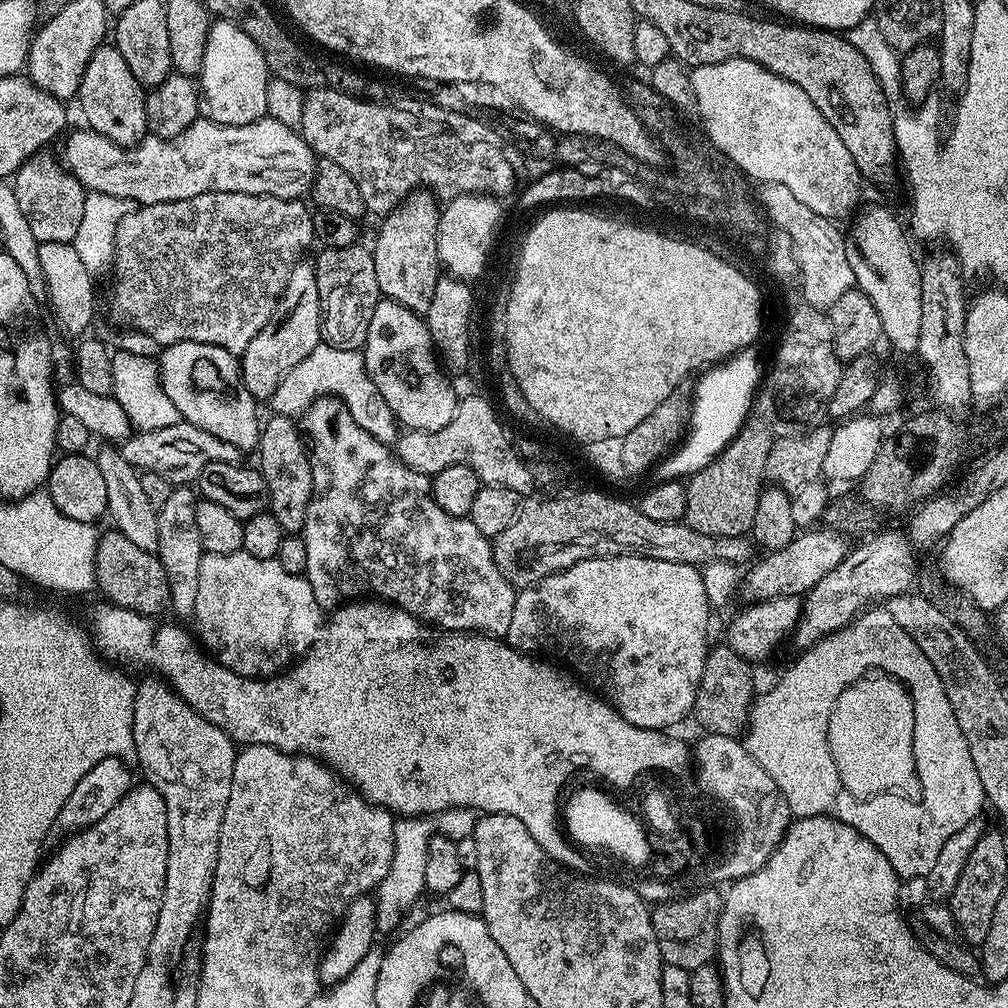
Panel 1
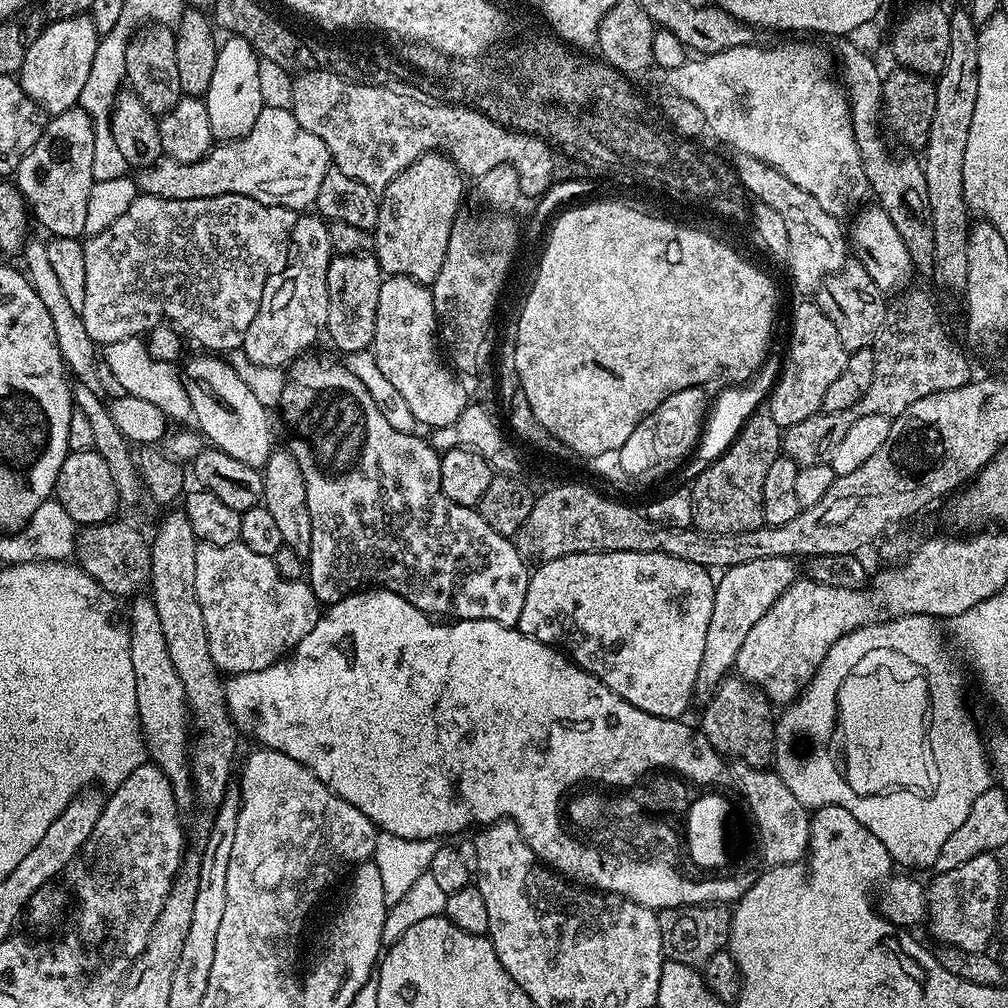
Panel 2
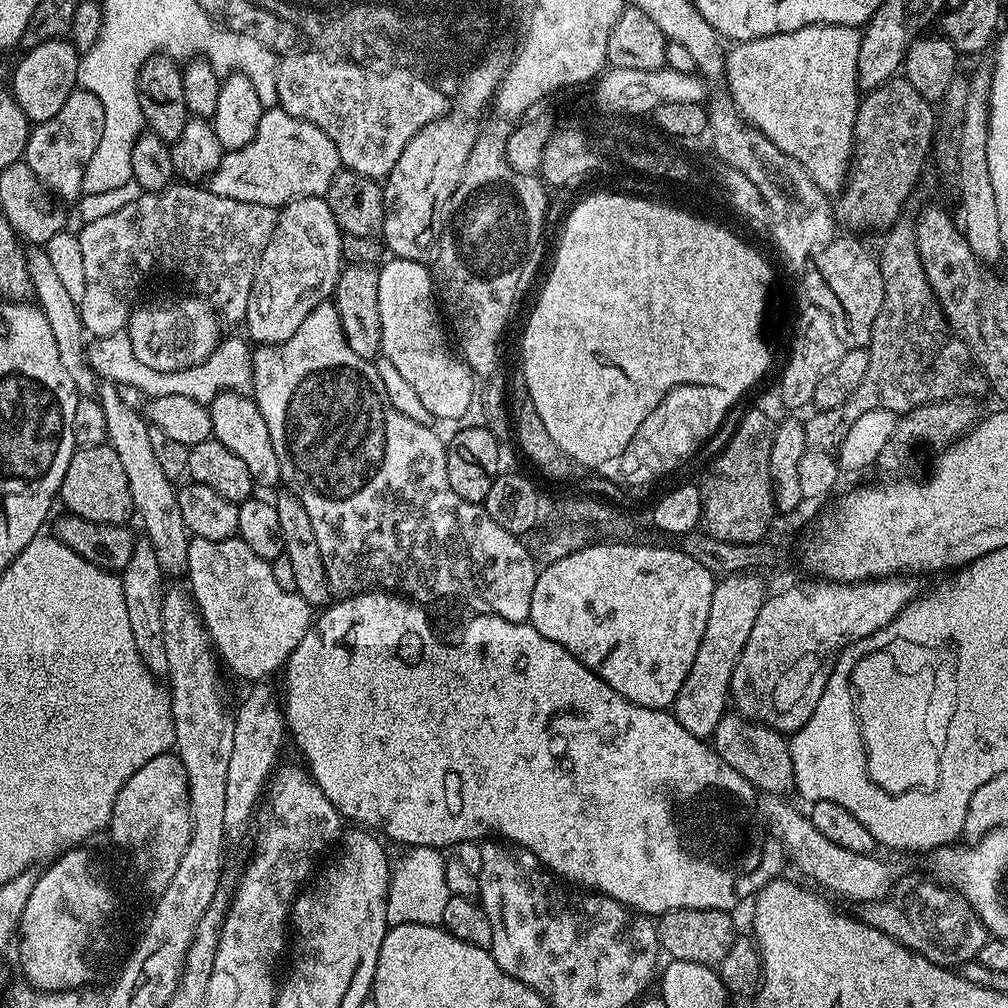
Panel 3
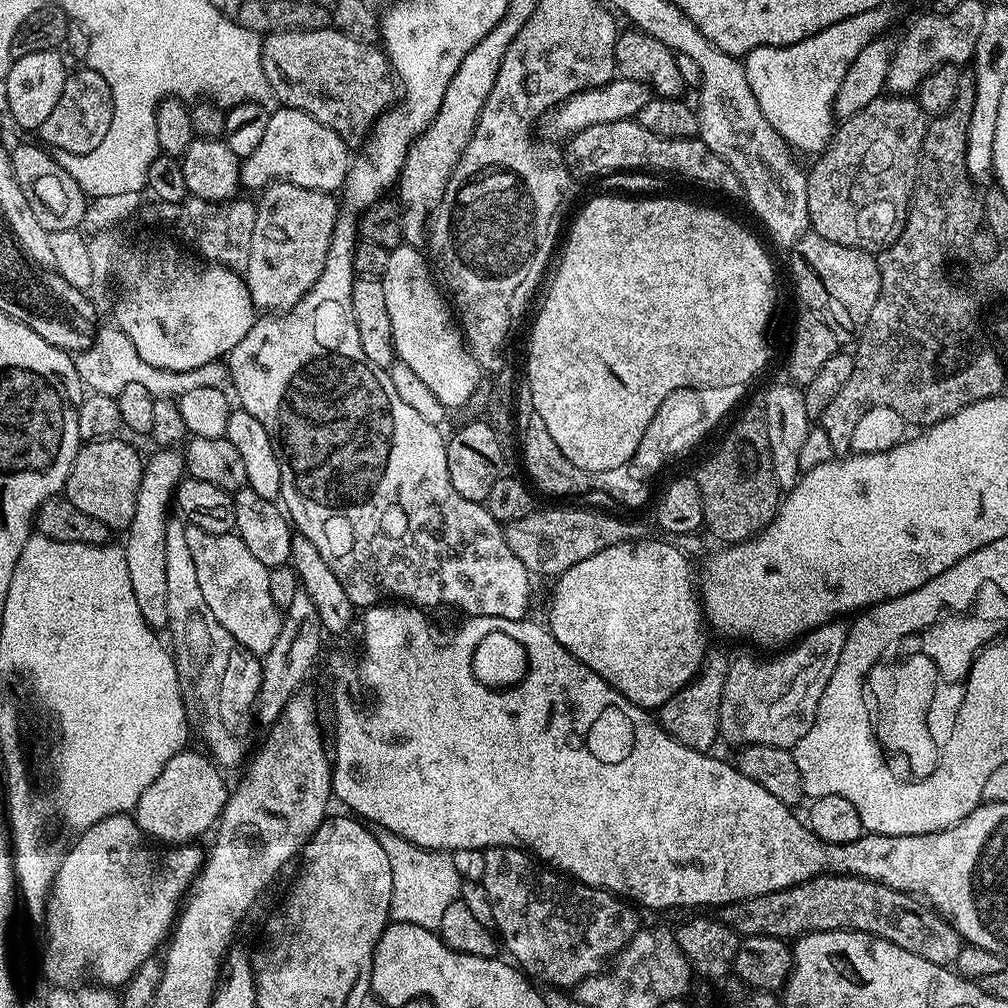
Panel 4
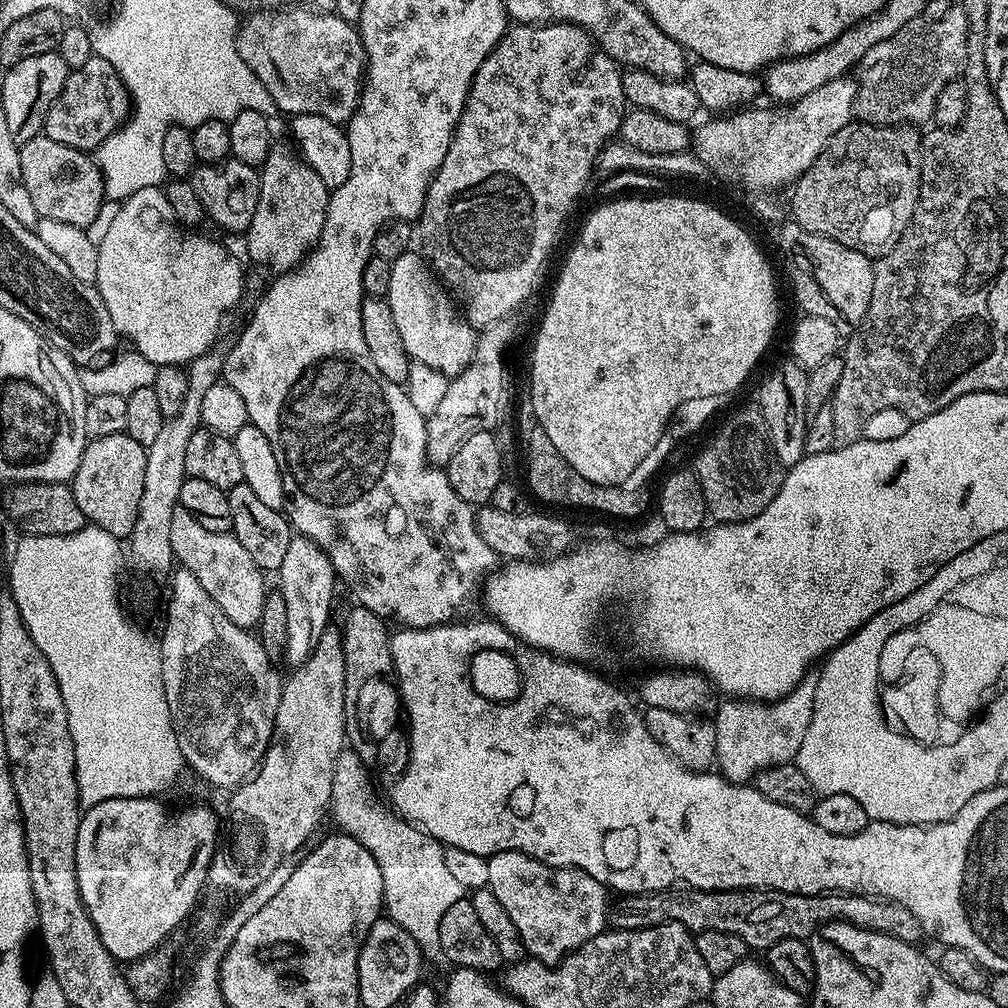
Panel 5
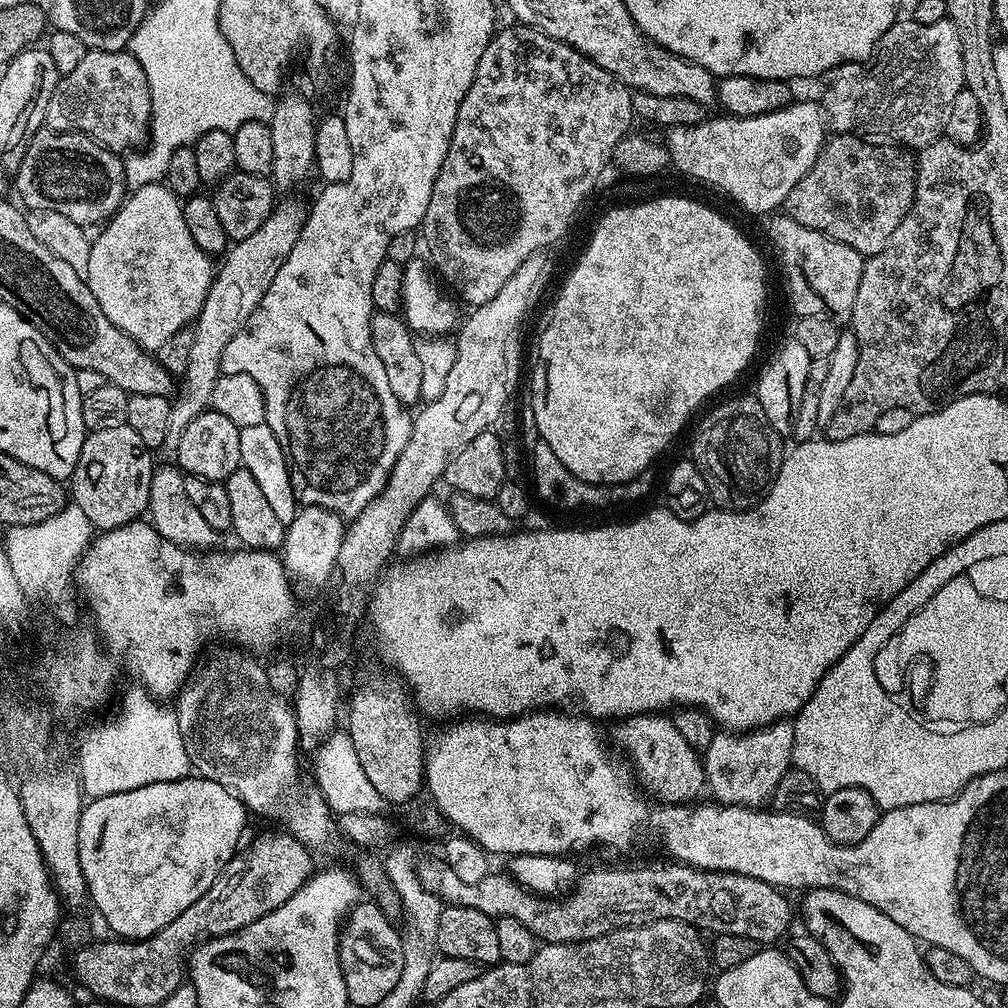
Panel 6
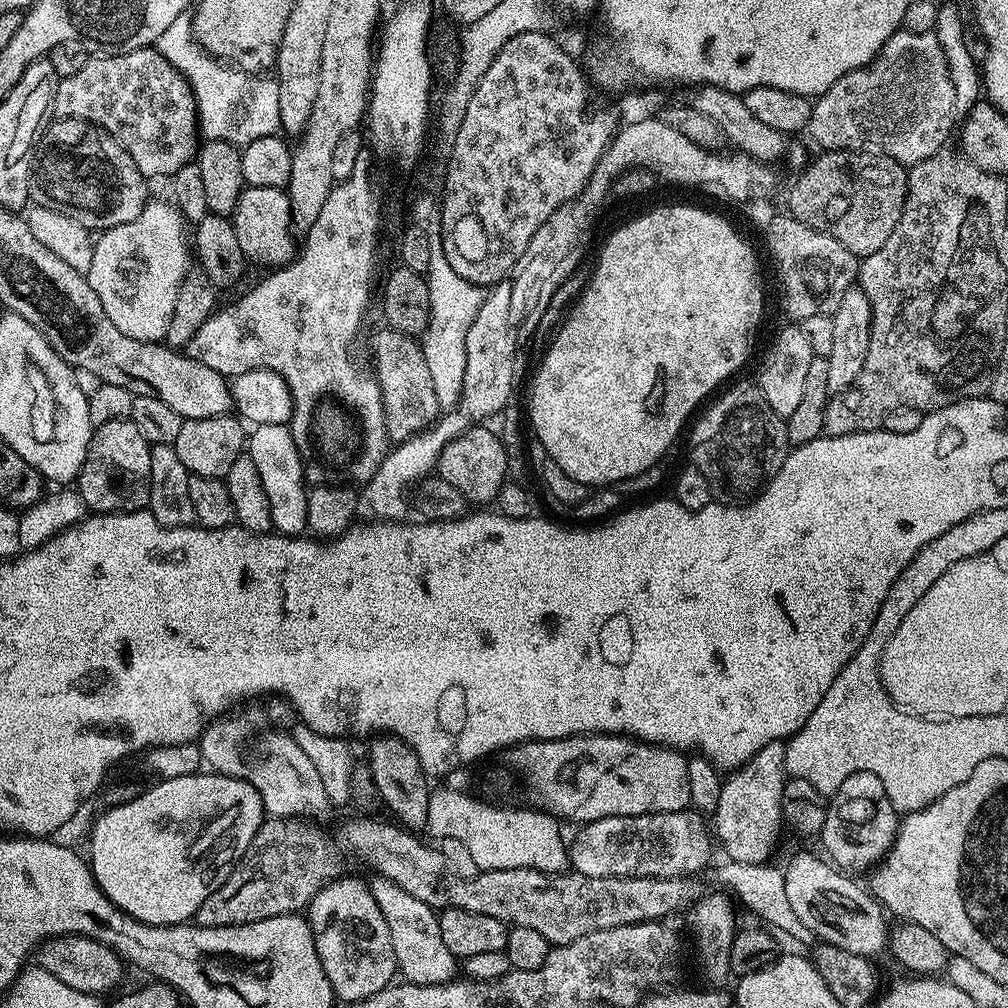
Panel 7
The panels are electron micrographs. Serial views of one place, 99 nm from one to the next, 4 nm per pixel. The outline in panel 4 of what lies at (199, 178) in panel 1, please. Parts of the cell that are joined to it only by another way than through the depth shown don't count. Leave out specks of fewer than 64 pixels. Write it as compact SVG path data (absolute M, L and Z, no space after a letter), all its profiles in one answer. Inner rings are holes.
M280 106L268 117L258 150L243 157L240 182L245 189L263 190L276 181L336 194L343 189L344 180L348 177L348 152L349 145L334 130L330 130L330 126L318 122L302 110Z

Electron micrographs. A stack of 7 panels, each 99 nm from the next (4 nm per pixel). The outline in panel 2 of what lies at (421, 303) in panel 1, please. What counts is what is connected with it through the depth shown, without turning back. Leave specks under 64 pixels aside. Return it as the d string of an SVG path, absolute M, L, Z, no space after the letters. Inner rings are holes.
M439 151L425 152L392 179L390 186L386 186L379 197L380 209L374 229L374 255L380 264L381 273L405 276L425 286L430 286L434 278L438 278L438 270L442 270L442 262L446 262L452 228L458 219L456 211L459 210L460 199L464 196L464 183L465 177L456 167L456 163Z

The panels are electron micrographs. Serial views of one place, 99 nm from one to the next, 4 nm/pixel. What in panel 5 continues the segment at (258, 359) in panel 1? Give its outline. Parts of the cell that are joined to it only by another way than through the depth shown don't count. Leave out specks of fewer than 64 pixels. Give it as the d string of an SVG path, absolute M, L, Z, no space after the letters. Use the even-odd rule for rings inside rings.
M273 143L266 162L260 165L258 206L250 222L248 256L256 264L269 268L272 274L291 272L316 247L326 222L330 190L318 174L291 147Z

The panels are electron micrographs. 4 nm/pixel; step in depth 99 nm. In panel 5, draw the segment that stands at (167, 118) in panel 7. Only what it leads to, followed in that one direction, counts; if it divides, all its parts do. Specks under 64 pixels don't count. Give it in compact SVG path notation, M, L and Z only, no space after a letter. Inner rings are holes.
M95 54L86 66L71 69L62 86L62 94L54 98L44 116L43 135L81 150L95 150L110 134L118 132L130 115L130 97L119 74L100 56Z

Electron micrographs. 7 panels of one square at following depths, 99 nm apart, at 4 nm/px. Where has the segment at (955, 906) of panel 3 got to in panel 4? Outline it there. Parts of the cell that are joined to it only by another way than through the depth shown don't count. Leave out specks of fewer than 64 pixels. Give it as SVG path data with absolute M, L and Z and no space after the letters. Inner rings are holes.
M825 874L813 876L802 884L795 884L785 892L771 892L765 896L755 896L749 900L740 900L737 904L725 904L719 909L719 919L731 926L741 937L746 936L778 936L781 938L799 938L809 932L869 932L872 936L882 938L894 946L902 946L902 950L910 950L910 954L918 954L918 958L926 958L935 964L955 965L962 947L960 935L954 926L944 919L935 908L911 892L899 892L885 884L873 880L864 880L861 876L838 876Z

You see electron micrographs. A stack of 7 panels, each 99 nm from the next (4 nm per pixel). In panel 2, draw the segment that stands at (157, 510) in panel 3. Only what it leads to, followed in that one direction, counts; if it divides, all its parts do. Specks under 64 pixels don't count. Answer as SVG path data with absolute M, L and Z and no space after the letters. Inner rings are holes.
M29 239L25 243L22 259L24 259L24 264L22 263L24 275L32 283L32 288L38 294L38 298L42 298L42 306L50 310L50 322L54 322L54 338L58 342L58 350L64 359L65 369L69 373L76 372L75 379L81 384L90 386L90 390L94 390L96 396L107 397L109 390L103 385L106 376L102 371L98 346L90 338L90 334L86 334L86 322L82 322L80 312L74 310L74 306L70 306L69 300L66 299L66 294L62 291L62 286L50 263L50 257L46 255L45 241Z

